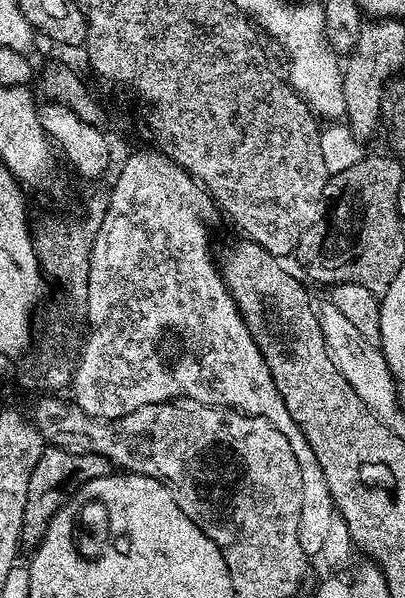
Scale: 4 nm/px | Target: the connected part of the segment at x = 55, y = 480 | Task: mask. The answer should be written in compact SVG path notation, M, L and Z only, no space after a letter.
M53 447L43 448L40 463L32 470L32 480L28 482L28 500L24 507L24 527L22 544L26 547L37 546L42 540L46 525L56 515L56 511L67 504L72 491L93 477L107 477L116 471L116 467L102 455L80 455Z

